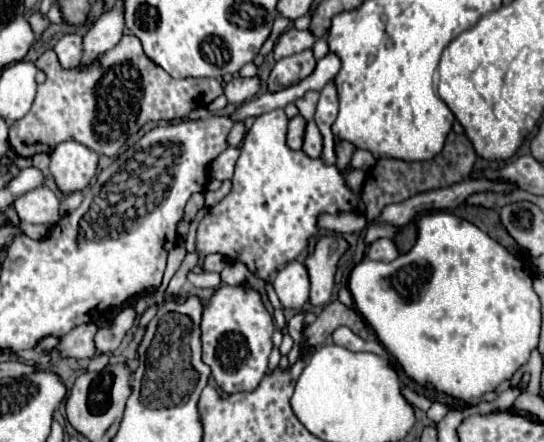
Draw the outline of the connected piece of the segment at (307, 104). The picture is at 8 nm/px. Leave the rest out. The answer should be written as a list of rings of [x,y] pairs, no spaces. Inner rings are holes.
[[[306,92],[302,98],[298,98],[294,104],[298,106],[300,114],[306,118],[306,120],[312,120],[314,118],[314,112],[316,112],[316,104],[318,104],[318,98],[320,98],[320,92]]]

